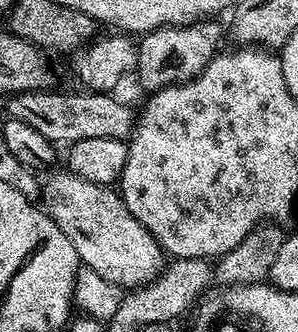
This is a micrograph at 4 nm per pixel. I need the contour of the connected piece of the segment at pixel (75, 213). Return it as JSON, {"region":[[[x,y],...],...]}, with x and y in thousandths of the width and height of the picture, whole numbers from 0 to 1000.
{"region":[[[225,509],[185,515],[158,530],[161,542],[144,542],[144,620],[221,708],[221,726],[248,738],[272,795],[315,810],[329,834],[356,834],[356,846],[406,870],[477,864],[530,837],[557,801],[557,762],[517,711],[423,630],[399,572],[289,548]]]}

